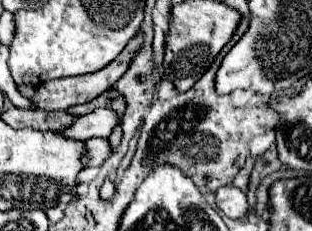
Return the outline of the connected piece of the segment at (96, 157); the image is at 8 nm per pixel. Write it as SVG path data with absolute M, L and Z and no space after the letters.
M91 139L85 141L87 145L87 165L103 165L107 161L107 157L113 153L111 145L107 139Z

